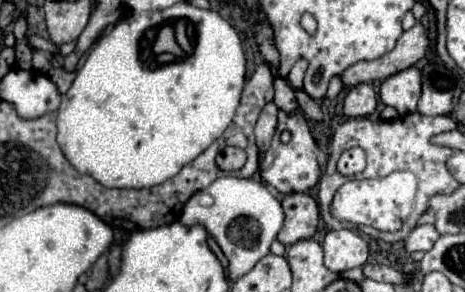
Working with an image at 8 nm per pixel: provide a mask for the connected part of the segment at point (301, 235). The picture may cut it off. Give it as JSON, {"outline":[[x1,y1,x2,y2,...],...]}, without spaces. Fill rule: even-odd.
{"outline":[[288,194,282,200,286,214,284,228,278,232,278,240,284,246,296,244,298,240,312,238,318,228,318,204,308,194]]}

